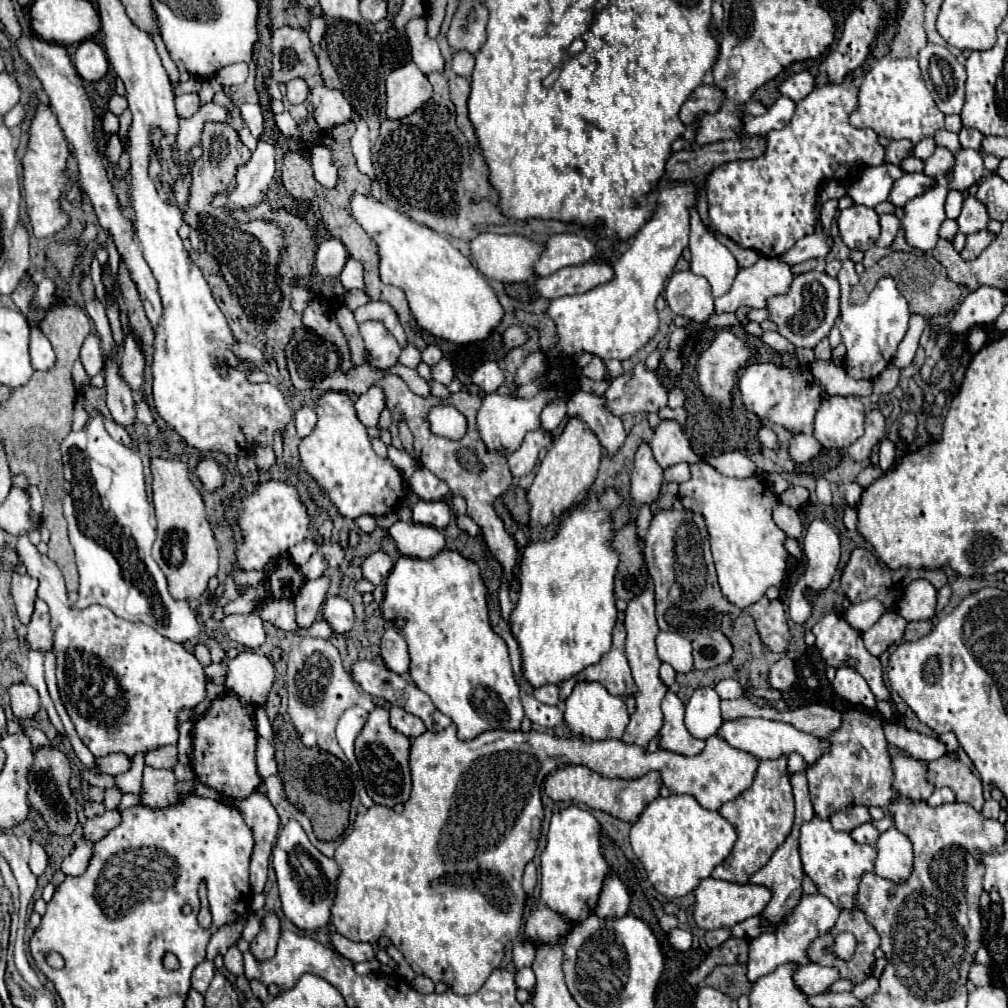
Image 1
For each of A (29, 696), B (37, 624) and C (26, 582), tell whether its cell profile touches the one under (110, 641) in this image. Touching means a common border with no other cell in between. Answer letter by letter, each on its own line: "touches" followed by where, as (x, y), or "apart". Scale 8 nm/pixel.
A: apart
B: touches (50, 619)
C: touches (37, 581)

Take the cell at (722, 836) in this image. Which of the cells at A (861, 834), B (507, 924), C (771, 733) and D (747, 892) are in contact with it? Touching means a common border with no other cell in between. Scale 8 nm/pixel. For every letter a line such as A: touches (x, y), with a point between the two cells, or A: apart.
A: apart
B: touches (697, 801)
C: apart
D: touches (700, 881)

